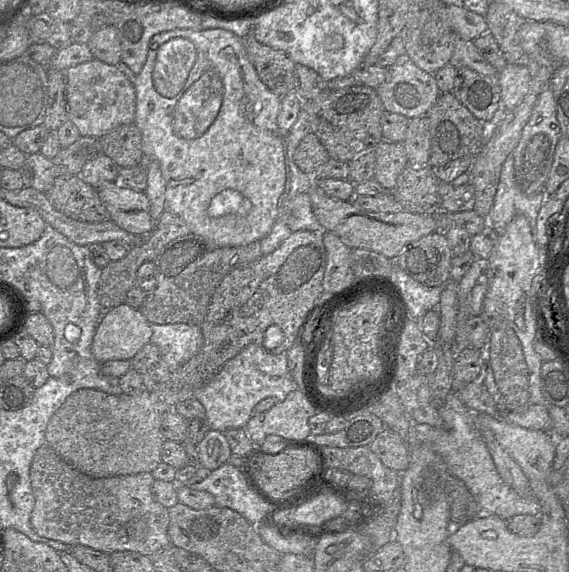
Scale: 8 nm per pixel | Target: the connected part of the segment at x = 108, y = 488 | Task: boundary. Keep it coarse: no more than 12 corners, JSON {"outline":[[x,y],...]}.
{"outline":[[45,444],[30,523],[109,555],[171,545],[151,473],[93,478]]}

